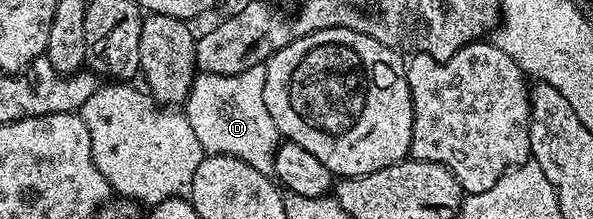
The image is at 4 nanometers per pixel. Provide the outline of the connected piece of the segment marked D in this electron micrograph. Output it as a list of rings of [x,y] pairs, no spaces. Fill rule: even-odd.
[[[263,64],[234,75],[197,72],[182,112],[188,117],[205,154],[230,155],[242,159],[242,163],[250,163],[254,171],[275,174],[276,148],[282,144],[282,138],[274,119],[270,119],[270,111],[266,111],[265,91],[266,68]]]

